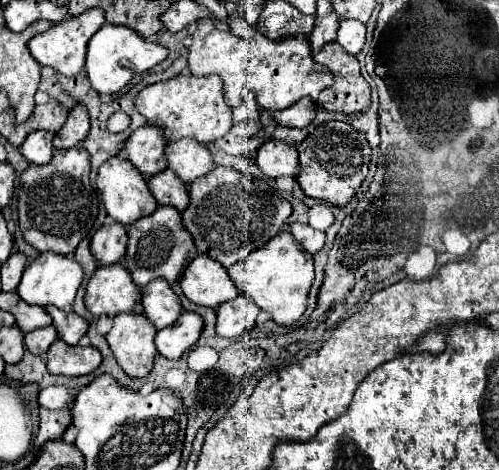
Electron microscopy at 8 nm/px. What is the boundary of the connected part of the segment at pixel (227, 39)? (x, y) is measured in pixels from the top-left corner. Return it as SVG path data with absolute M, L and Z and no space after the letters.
M200 19L198 29L192 33L192 39L194 43L190 45L190 55L188 55L190 73L192 75L218 73L224 81L226 102L232 108L241 104L239 100L239 93L243 93L241 90L254 91L258 103L264 109L278 111L334 83L330 71L312 59L310 41L304 35L286 39L268 39L264 35L258 35L248 41L228 29L216 27L210 19Z

